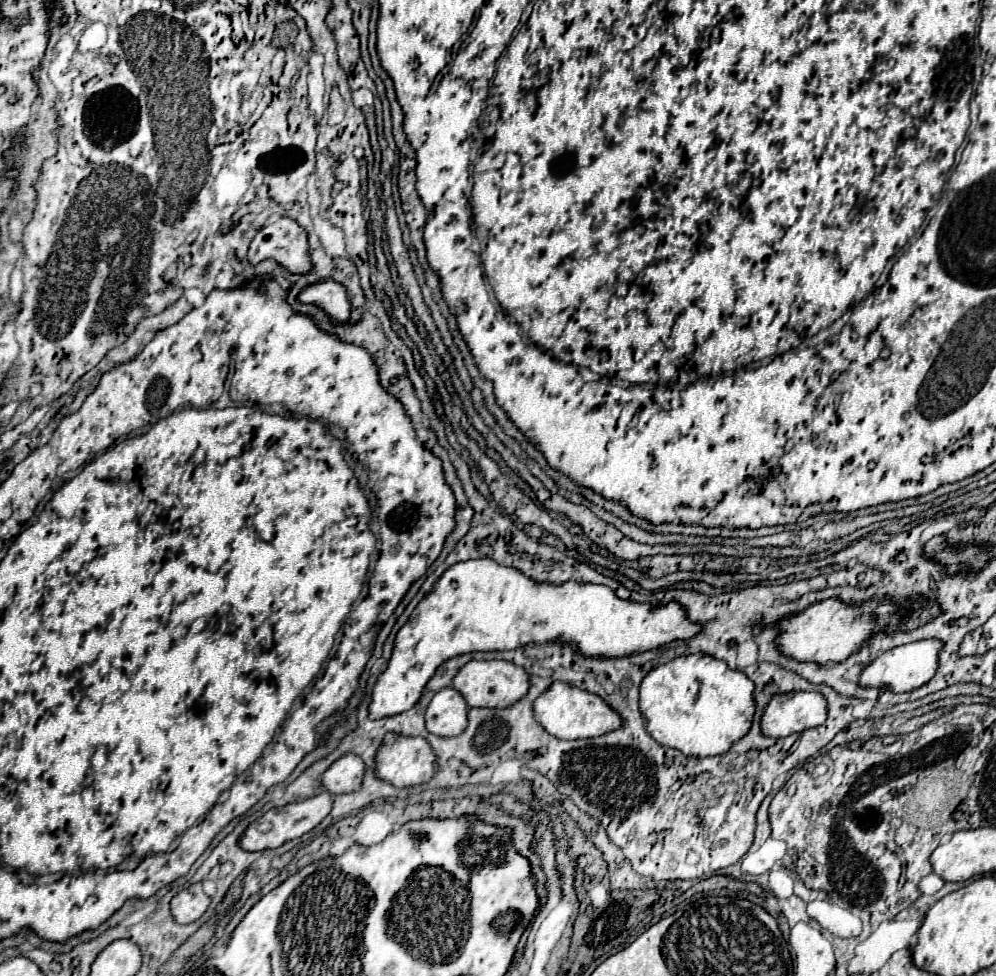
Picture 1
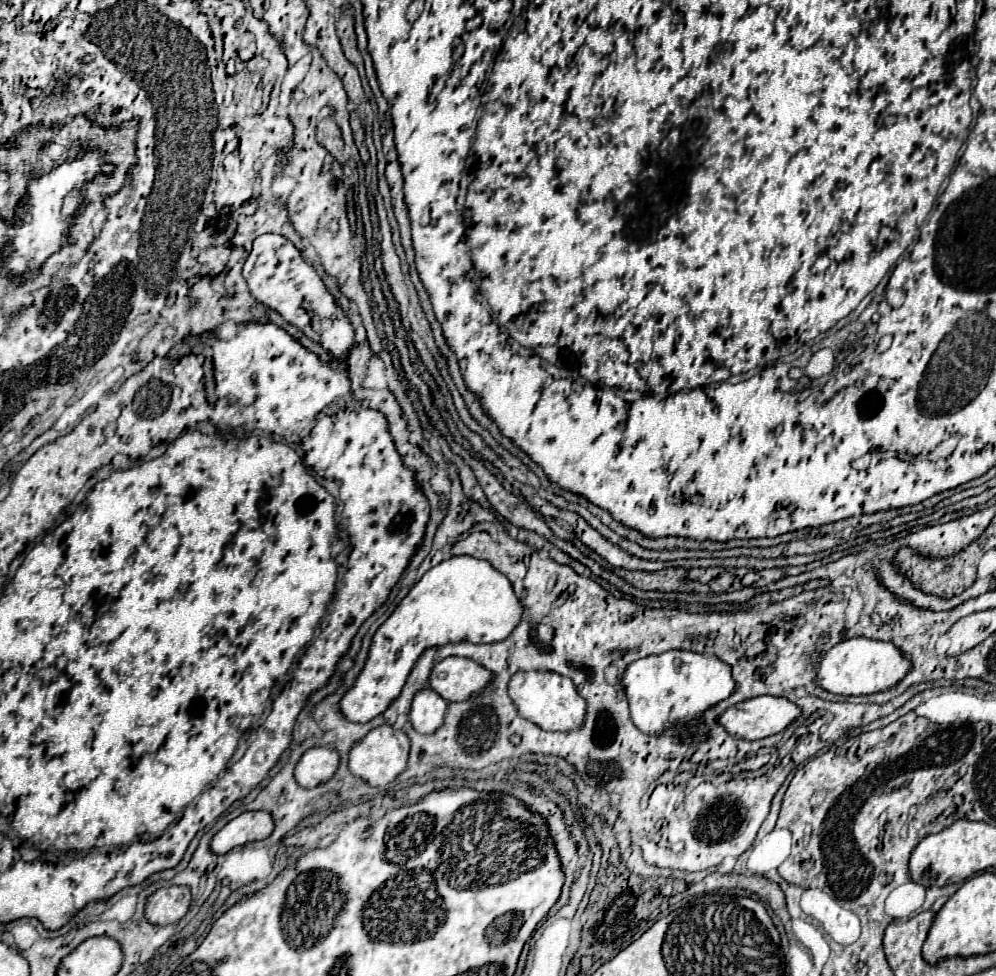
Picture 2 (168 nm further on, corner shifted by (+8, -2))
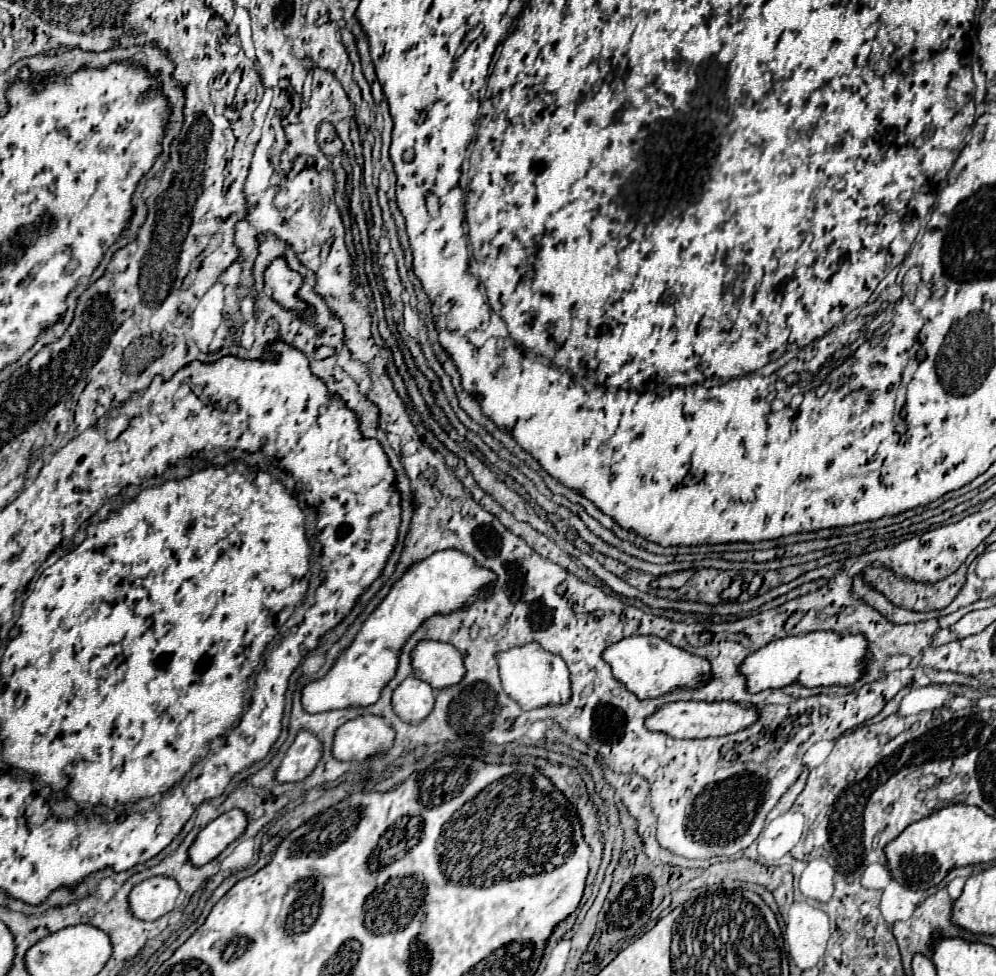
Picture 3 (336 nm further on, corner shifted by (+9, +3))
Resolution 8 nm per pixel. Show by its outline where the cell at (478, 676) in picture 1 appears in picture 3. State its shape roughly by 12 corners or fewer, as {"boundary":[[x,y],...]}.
{"boundary":[[421,640],[411,652],[413,676],[435,690],[465,676],[447,642]]}

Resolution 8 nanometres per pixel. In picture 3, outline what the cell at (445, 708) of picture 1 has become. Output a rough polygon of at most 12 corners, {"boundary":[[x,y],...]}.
{"boundary":[[407,676],[393,690],[393,712],[421,722],[435,702],[433,688]]}

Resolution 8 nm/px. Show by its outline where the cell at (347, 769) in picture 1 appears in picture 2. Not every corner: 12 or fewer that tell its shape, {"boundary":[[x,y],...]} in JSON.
{"boundary":[[314,747],[296,765],[300,787],[328,783],[338,771],[334,747]]}

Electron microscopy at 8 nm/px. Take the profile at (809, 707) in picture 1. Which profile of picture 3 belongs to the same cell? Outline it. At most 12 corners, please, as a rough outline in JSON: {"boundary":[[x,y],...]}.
{"boundary":[[667,702],[645,720],[671,738],[739,732],[757,720],[735,702]]}

